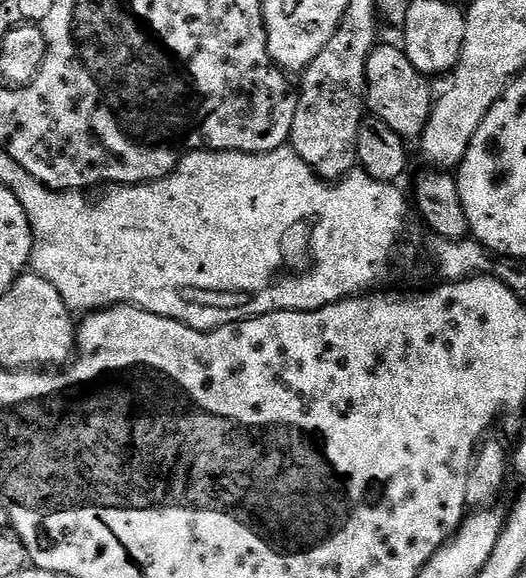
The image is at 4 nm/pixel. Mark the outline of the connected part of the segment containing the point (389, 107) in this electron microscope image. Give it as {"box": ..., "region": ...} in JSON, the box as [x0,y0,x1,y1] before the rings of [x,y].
{"box":[365,43,435,139],"region":[[[378,43],[367,59],[367,87],[365,103],[372,116],[383,119],[395,135],[406,139],[420,138],[421,132],[427,127],[429,116],[433,110],[435,92],[429,86],[430,78],[420,73],[411,63],[404,48],[400,44],[385,45]]]}

